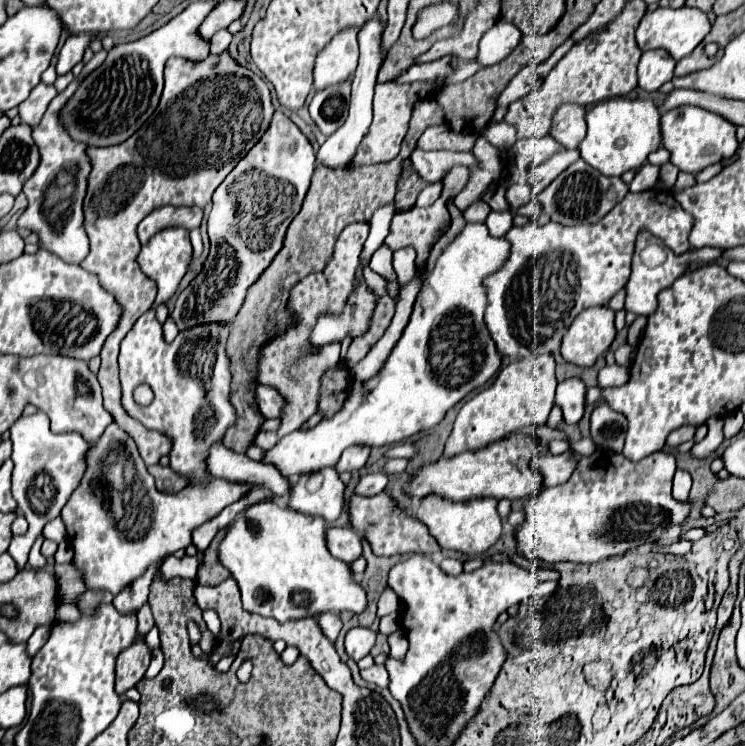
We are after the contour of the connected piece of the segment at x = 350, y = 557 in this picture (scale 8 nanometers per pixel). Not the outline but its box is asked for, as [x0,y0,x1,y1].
[326,528,362,562]

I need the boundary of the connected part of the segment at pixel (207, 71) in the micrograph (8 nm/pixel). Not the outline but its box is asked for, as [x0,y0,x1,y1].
[82,50,274,466]

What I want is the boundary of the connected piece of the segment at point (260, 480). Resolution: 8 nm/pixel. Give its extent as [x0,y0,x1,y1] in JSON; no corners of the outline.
[208,444,292,506]

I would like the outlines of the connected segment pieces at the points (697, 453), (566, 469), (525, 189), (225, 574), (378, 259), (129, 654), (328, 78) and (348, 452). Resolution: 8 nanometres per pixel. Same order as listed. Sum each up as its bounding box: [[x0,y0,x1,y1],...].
[[692,418,722,458],[532,450,578,486],[506,185,532,208],[196,532,230,586],[370,244,398,298],[116,642,152,694],[314,28,358,90],[336,446,370,484]]

